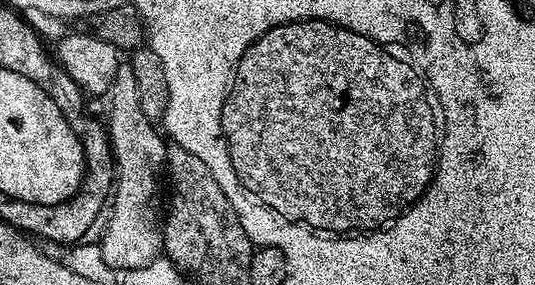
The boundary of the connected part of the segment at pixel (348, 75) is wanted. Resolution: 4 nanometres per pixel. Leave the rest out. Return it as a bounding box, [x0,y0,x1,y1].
[221,26,431,230]

